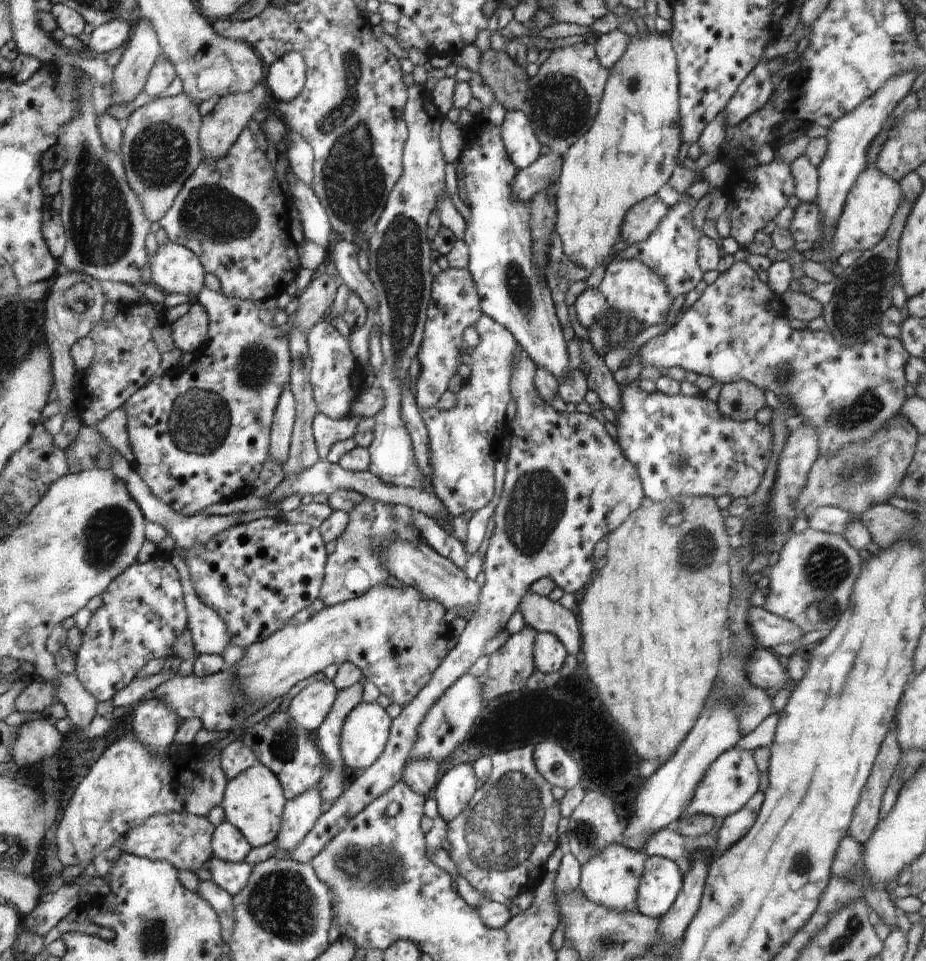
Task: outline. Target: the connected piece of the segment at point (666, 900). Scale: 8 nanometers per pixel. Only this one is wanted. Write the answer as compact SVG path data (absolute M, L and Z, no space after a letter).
M648 857L638 887L638 912L659 919L675 903L682 888L683 875L676 861L666 857Z

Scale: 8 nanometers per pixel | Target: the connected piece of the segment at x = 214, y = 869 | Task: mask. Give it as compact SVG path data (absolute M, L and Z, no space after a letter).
M214 857L209 861L211 879L232 896L237 895L251 878L253 866L244 861L231 863Z

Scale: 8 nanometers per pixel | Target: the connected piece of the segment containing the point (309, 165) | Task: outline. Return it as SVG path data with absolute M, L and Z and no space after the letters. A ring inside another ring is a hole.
M290 133L288 146L285 152L288 158L288 168L292 174L298 177L304 184L313 181L313 150L302 136Z

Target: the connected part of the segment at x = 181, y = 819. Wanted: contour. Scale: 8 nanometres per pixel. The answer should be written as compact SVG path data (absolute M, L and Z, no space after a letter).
M176 811L155 814L123 836L122 851L151 861L168 861L178 870L195 872L212 856L213 848L210 848L212 832L215 832L214 825L207 817Z

